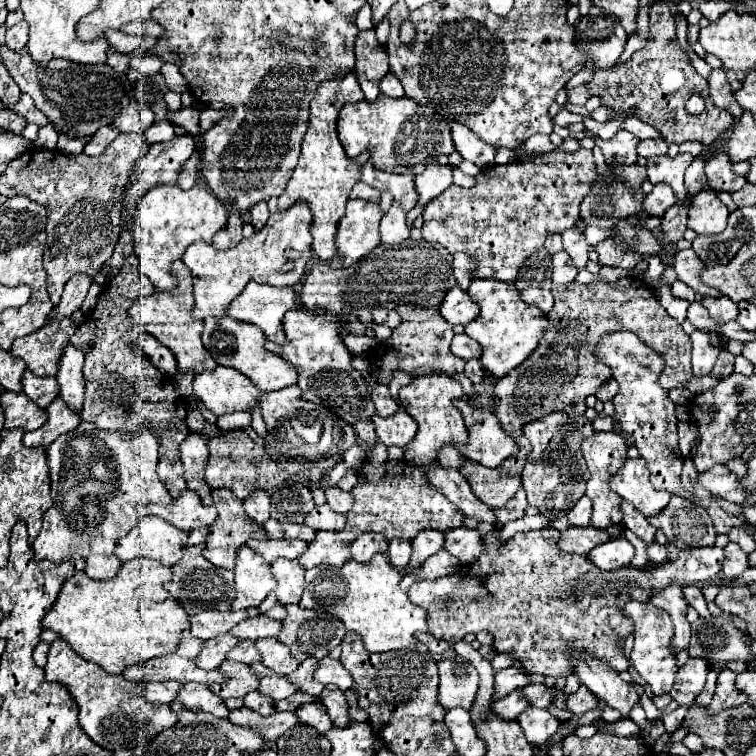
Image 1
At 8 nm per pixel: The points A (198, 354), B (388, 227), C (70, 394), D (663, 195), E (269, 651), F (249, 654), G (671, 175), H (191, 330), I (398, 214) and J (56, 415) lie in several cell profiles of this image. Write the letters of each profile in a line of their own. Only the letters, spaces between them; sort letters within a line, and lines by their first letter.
A H
B I
C
D
E
F
G
J

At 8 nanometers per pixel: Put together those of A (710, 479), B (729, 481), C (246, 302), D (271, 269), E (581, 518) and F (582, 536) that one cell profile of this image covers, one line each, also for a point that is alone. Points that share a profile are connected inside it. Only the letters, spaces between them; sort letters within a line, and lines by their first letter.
A B
C
D
E
F

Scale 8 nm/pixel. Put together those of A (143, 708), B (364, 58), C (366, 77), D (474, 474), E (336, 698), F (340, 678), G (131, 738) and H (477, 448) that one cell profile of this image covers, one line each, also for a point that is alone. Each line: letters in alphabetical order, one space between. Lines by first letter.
A G
B C
D
E
F
H

